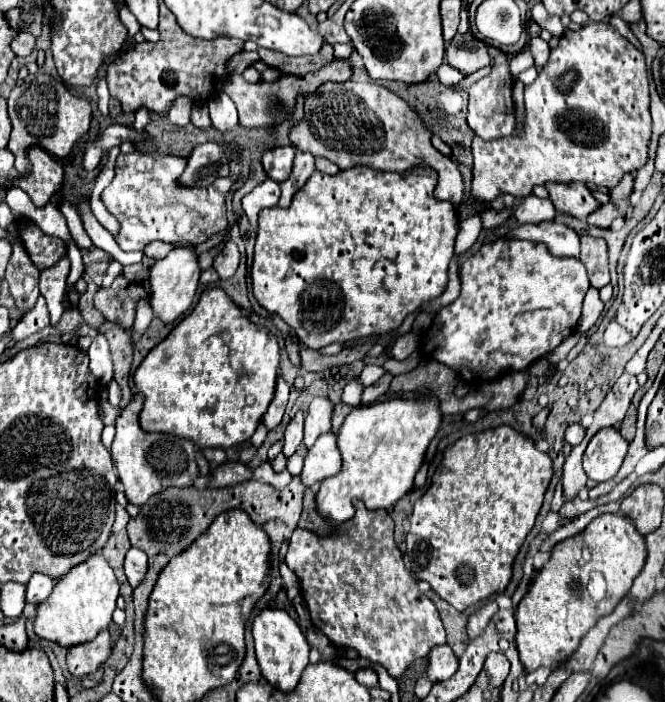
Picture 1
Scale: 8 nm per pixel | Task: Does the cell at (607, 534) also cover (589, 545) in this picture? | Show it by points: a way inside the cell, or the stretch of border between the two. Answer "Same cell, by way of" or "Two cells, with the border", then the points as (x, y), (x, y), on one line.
Same cell, by way of (598, 542)

